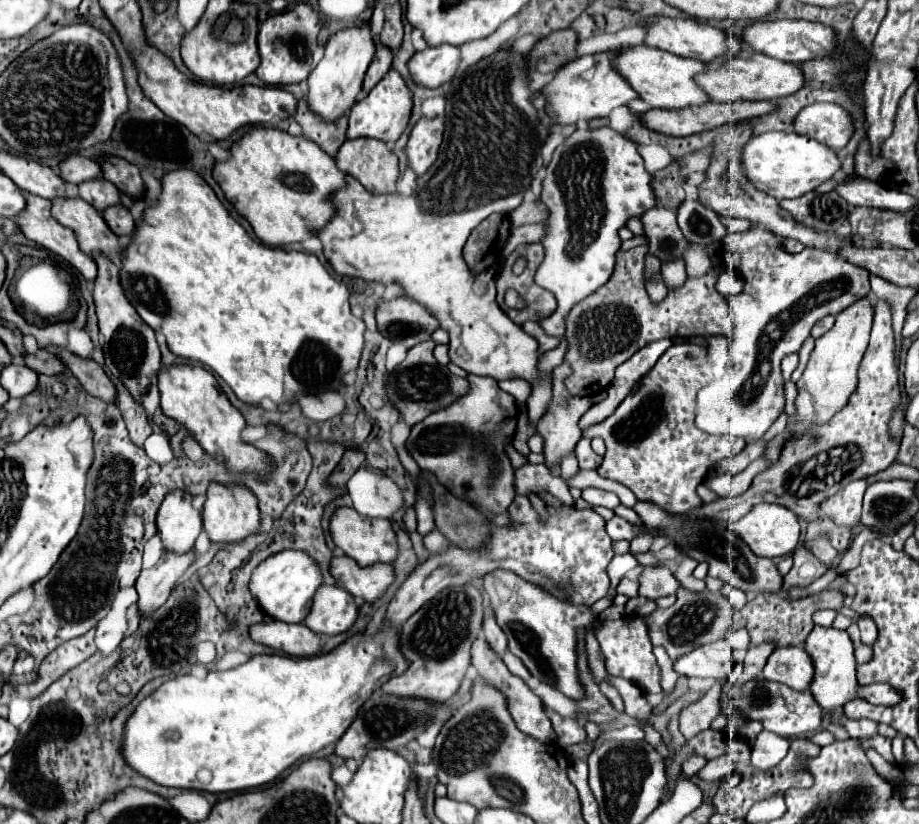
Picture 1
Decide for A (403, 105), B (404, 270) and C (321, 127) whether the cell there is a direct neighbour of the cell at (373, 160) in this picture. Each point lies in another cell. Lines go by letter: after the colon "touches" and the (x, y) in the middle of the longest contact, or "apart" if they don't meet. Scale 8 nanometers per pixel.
A: touches (371, 138)
B: touches (366, 188)
C: touches (339, 149)

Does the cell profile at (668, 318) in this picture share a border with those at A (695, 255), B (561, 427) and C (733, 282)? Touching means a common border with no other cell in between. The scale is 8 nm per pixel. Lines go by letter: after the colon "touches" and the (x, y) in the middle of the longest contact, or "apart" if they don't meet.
A: touches (701, 275)
B: touches (579, 396)
C: touches (716, 285)

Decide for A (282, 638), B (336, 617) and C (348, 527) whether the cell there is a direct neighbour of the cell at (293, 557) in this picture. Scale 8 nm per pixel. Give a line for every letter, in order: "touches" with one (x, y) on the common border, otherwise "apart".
A: touches (283, 621)
B: touches (311, 603)
C: apart

